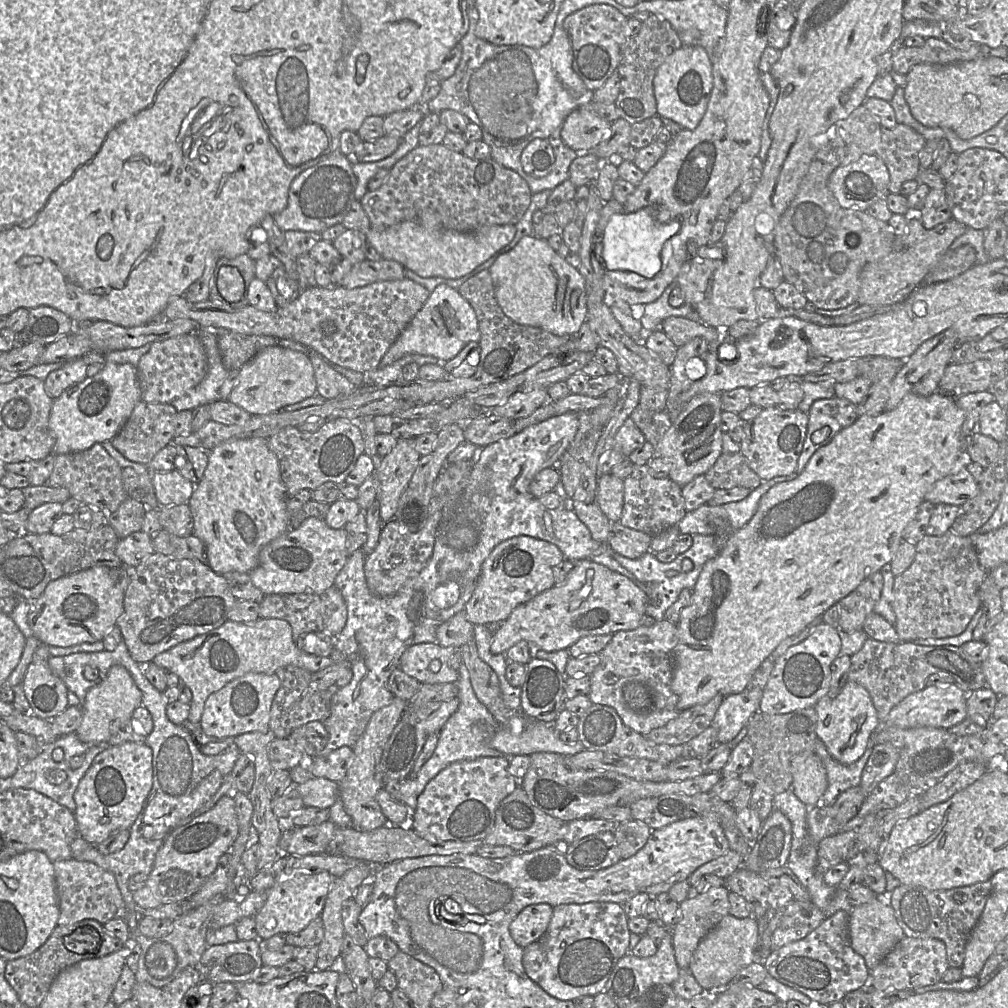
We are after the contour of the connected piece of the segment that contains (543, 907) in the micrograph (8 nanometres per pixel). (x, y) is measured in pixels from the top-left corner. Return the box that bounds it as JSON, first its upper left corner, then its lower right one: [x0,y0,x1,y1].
[510,903,553,948]

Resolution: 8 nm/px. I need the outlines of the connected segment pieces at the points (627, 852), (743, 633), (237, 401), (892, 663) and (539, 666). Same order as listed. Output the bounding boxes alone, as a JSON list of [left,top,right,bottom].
[[614,819,652,859],[671,391,967,711],[227,345,317,415],[848,637,986,721],[521,657,566,723]]

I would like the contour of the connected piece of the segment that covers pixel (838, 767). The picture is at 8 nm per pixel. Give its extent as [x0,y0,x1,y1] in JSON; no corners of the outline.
[815,739,874,804]

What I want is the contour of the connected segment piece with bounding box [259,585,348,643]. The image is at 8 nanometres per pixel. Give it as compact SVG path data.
M334 585L322 593L265 595L259 605L260 618L278 618L290 624L295 643L301 635L308 633L322 632L336 636L344 629L348 617L346 602Z

